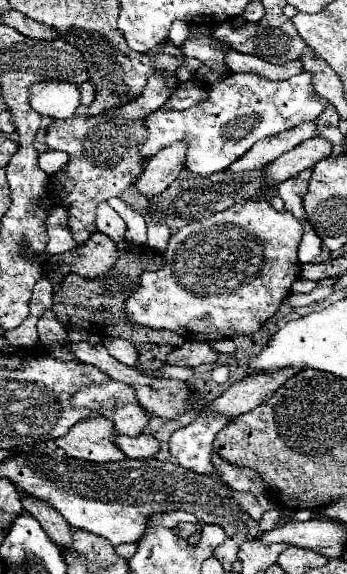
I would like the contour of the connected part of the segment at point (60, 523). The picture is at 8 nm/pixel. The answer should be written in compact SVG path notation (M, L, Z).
M22 497L22 505L30 515L34 515L40 521L42 529L60 549L64 549L70 543L70 525L66 525L64 517L48 501L38 501L36 497Z

